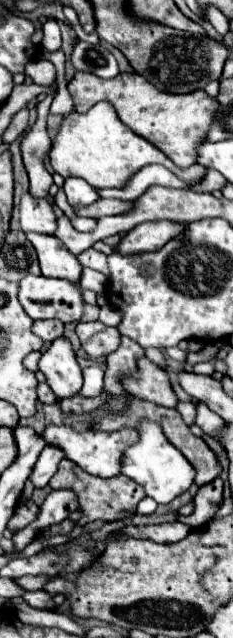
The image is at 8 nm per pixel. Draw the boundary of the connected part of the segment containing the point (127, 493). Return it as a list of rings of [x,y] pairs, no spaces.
[[[62,460],[60,466],[58,466],[58,472],[52,476],[50,480],[50,486],[54,490],[72,490],[76,496],[78,496],[78,510],[82,512],[78,524],[84,526],[88,522],[94,522],[94,520],[104,520],[104,522],[116,522],[116,520],[126,520],[126,518],[132,518],[136,514],[136,506],[138,502],[146,496],[142,486],[138,486],[136,482],[130,482],[130,478],[126,478],[124,474],[118,474],[110,480],[102,480],[102,478],[96,478],[92,474],[86,474],[84,470],[80,470],[78,466],[74,466],[70,460]]]

